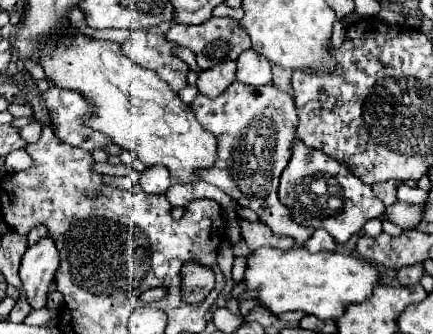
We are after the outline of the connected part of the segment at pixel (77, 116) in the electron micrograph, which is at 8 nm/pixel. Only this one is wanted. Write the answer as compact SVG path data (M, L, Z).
M50 86L42 98L46 100L46 108L50 110L52 130L58 136L60 142L66 142L70 146L78 146L84 150L96 150L106 148L110 138L102 132L96 132L84 124L84 118L92 106L88 100L72 90L60 90L56 86Z

